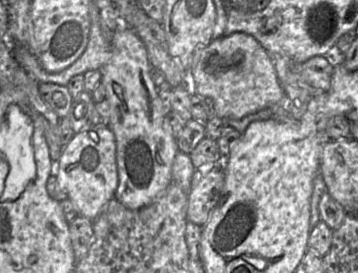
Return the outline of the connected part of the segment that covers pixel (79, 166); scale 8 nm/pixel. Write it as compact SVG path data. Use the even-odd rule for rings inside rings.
M92 126L74 134L60 155L54 174L60 188L77 207L79 216L94 221L114 198L118 186L114 133L106 126Z

